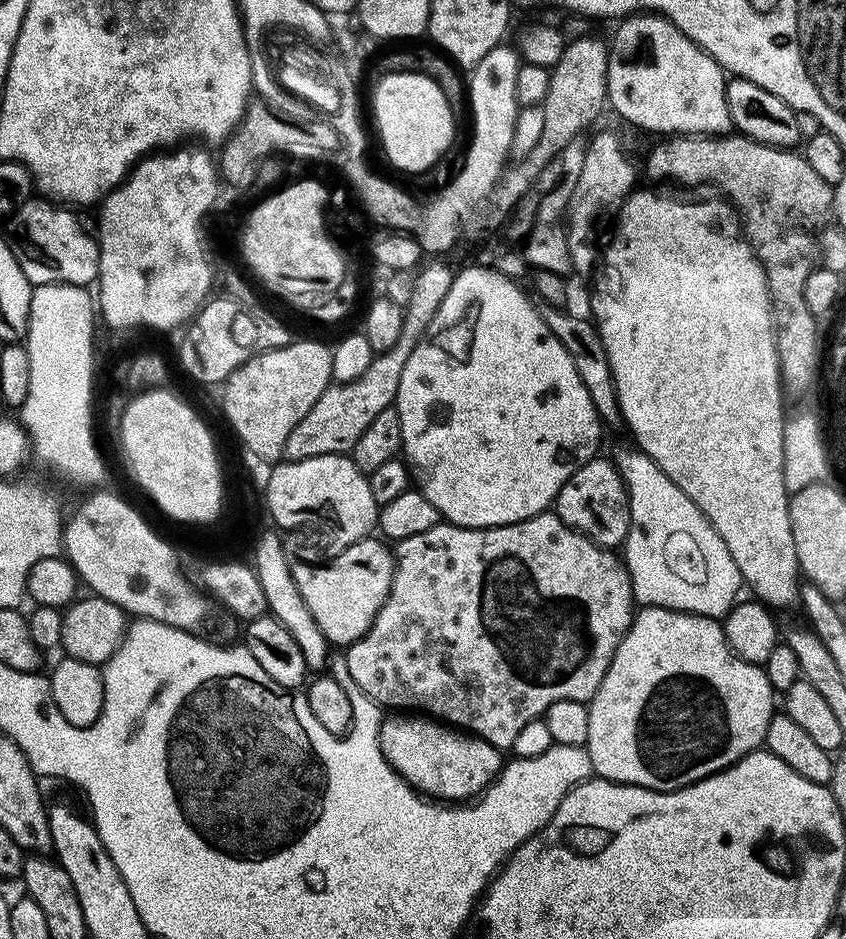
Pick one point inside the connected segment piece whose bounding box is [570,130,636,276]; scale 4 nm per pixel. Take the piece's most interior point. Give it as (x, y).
(608, 177)

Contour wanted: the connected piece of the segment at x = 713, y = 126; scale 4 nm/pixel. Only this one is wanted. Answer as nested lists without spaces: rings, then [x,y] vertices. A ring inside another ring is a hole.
[[[633,14],[617,24],[620,25],[610,39],[608,53],[607,103],[626,123],[648,132],[660,132],[656,134],[681,136],[719,136],[732,128],[724,89],[726,73],[710,53],[659,14]]]

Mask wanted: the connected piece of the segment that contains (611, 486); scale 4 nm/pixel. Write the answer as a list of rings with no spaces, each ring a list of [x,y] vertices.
[[[602,456],[593,457],[577,468],[574,475],[564,483],[562,490],[556,495],[554,511],[563,524],[609,550],[619,549],[623,545],[632,525],[624,477],[620,475],[614,462],[612,464]]]

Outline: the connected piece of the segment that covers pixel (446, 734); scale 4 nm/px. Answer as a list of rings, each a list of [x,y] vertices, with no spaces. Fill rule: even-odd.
[[[392,714],[380,721],[380,749],[386,762],[417,792],[440,802],[464,802],[484,791],[502,767],[501,749],[478,736],[453,730],[449,725],[424,714]]]

